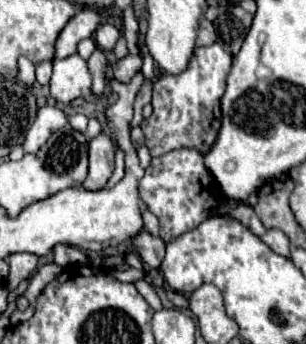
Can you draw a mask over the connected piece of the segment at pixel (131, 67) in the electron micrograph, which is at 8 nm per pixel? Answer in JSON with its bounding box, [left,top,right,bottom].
[114,55,142,83]

